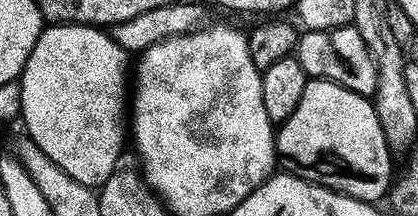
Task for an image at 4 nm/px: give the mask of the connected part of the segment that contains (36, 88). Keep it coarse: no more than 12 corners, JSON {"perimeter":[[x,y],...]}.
{"perimeter":[[52,28],[22,119],[82,188],[126,146],[130,58]]}

